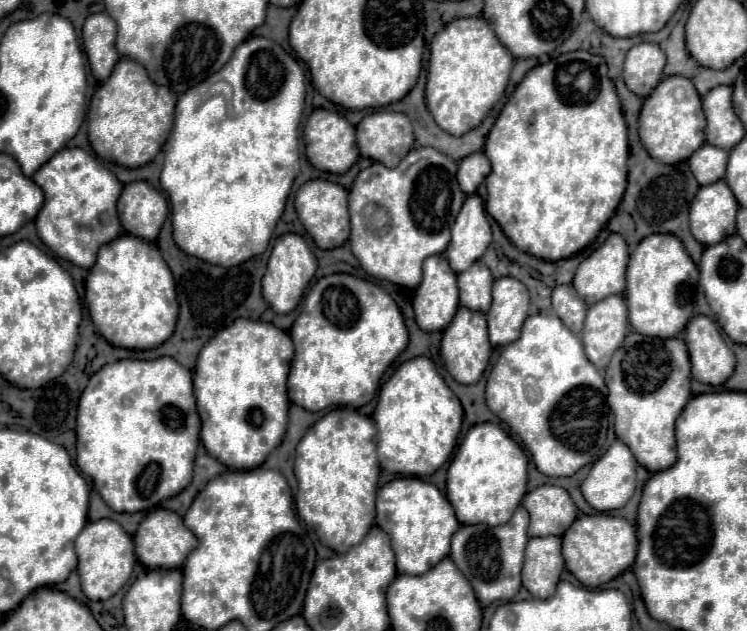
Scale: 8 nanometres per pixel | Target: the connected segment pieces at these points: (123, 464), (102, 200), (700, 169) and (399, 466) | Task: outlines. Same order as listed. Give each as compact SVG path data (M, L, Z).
M159 357L153 361L137 361L137 359L123 359L123 361L115 361L109 363L105 367L101 367L91 379L89 385L85 387L81 401L79 401L79 409L77 409L77 465L81 467L81 471L89 477L93 477L93 483L99 491L99 495L103 497L103 501L117 513L137 513L137 511L145 511L145 509L155 509L161 501L179 495L193 479L193 459L197 453L197 445L199 445L199 431L201 431L201 417L197 413L195 407L195 395L193 395L193 375L189 369L185 369L183 365L179 365L177 361L173 361L173 357Z
M79 147L57 151L33 175L33 181L45 191L45 203L35 219L41 241L57 257L83 269L93 267L99 247L123 233L115 209L123 183L99 159Z
M705 143L701 149L697 149L691 155L689 167L691 167L691 173L695 175L695 179L699 181L699 185L711 185L713 181L723 179L727 159L729 159L729 151L717 149L717 147Z
M415 357L403 363L381 387L373 421L379 431L377 453L381 467L397 475L425 477L450 459L461 431L463 407L437 373L433 361Z

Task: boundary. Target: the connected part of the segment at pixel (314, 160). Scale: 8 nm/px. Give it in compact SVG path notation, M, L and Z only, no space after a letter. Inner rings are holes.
M315 109L303 129L303 141L305 141L305 153L313 167L329 173L347 173L351 165L357 161L359 151L355 143L355 127L341 115L331 113L327 109Z

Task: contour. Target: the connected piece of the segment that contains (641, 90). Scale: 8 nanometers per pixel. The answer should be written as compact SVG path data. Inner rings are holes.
M639 43L629 49L623 67L625 85L639 97L647 97L661 81L665 53L657 43Z

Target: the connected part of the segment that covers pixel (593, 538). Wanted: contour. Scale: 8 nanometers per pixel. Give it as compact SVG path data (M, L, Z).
M605 513L577 517L577 521L565 531L563 537L563 557L567 569L585 587L599 587L603 583L609 583L623 571L627 571L635 561L635 551L637 551L635 525L623 517L613 517Z

